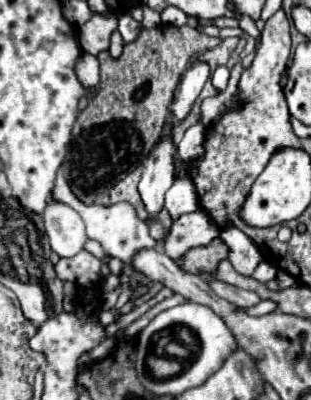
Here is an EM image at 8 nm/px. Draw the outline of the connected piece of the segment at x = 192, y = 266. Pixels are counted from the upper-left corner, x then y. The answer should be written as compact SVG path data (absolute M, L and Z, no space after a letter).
M215 240L205 248L191 248L177 264L185 272L201 276L201 274L213 274L217 262L223 258L227 258L227 248L221 240Z

